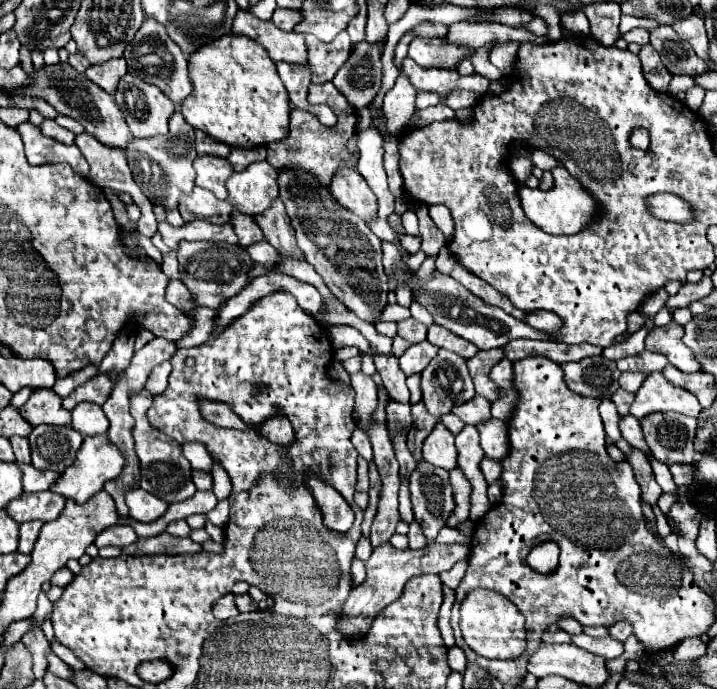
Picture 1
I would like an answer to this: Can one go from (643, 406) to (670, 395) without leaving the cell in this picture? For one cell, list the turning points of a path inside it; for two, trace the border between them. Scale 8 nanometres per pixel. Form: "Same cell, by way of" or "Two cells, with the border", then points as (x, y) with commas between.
Same cell, by way of (663, 406)

